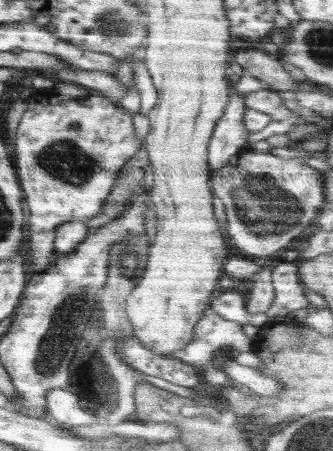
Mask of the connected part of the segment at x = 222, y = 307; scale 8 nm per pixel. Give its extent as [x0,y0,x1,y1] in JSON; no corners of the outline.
[212,290,269,328]

